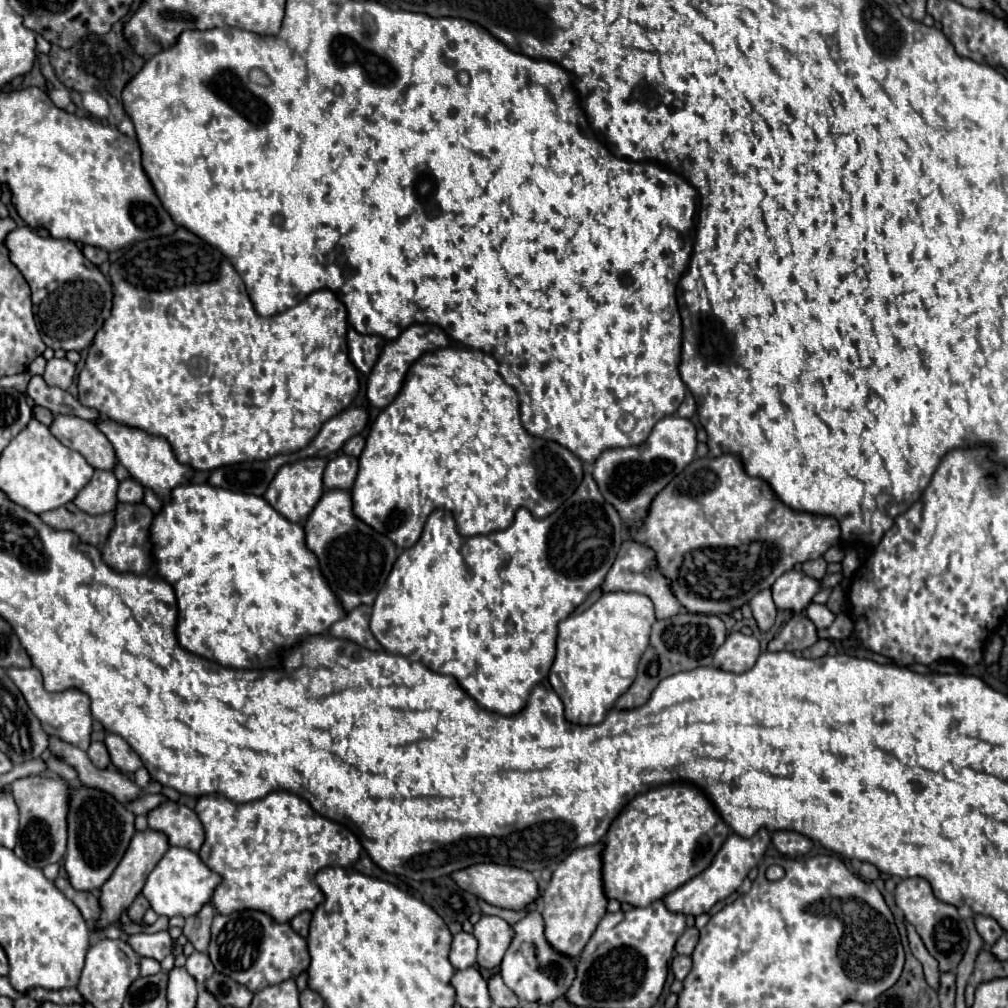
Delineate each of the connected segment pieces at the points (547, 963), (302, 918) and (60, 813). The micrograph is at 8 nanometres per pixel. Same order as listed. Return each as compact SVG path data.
M527 912L525 918L513 924L513 940L501 964L501 976L505 984L523 1000L537 1004L551 1004L563 998L571 988L577 974L575 958L557 952L545 938L545 924L541 912Z
M301 912L301 914L297 914L293 920L291 920L291 926L293 926L293 930L297 930L297 934L301 934L303 938L307 938L307 934L309 934L309 924L311 924L311 912Z
M29 776L11 784L11 794L19 808L19 840L13 852L29 866L45 868L47 864L61 862L65 856L65 786L69 784L63 778L45 776Z

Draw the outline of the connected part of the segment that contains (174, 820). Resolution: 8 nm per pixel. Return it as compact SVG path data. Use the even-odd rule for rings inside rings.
M171 800L149 812L149 828L165 832L171 846L189 848L193 852L199 852L205 842L205 830L199 816L191 808Z

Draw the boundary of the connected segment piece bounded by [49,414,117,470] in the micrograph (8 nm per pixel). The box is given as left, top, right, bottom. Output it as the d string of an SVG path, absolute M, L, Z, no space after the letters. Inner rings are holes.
M53 414L49 430L61 444L79 452L93 468L113 470L117 462L113 446L93 422L71 414Z

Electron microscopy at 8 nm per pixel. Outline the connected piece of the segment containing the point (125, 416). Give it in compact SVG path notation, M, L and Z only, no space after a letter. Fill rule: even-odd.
M177 228L175 234L165 238L151 238L133 244L117 262L111 264L109 274L115 286L113 310L111 316L105 320L105 326L97 332L89 348L85 368L79 374L79 400L89 408L99 410L103 416L107 416L117 424L125 424L143 430L147 434L165 438L181 464L189 464L195 470L215 470L229 464L269 460L279 454L299 452L317 436L321 426L329 418L343 412L359 392L359 372L347 354L347 340L345 340L349 328L347 308L331 290L313 292L297 306L273 318L263 318L251 308L245 284L237 274L237 270L231 266L231 262L219 250L215 250L213 246L209 246L199 236L195 236L185 228Z

